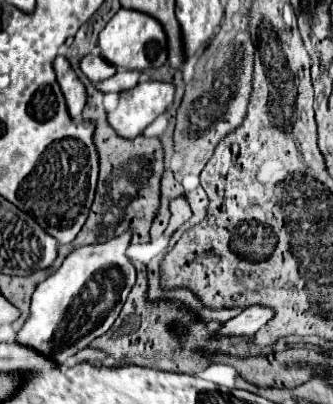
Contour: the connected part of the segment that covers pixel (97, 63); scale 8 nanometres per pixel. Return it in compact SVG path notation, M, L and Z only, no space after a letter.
M98 53L86 55L86 57L80 61L80 69L82 69L82 73L84 73L92 83L104 81L104 79L108 79L108 77L112 77L112 75L116 73L116 67L114 67L114 65L108 65Z

